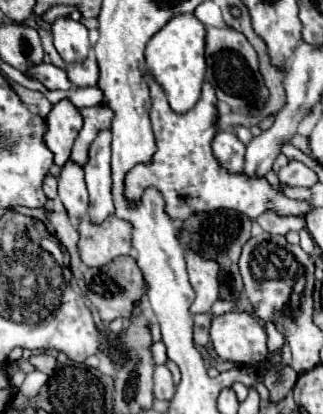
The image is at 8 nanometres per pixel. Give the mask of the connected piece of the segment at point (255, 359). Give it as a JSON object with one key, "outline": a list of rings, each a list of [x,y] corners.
{"outline":[[[232,311],[216,317],[210,327],[210,339],[214,345],[216,355],[222,361],[232,361],[234,365],[258,365],[258,367],[272,367],[282,361],[280,353],[272,353],[266,345],[266,331],[262,323],[246,311]]]}

